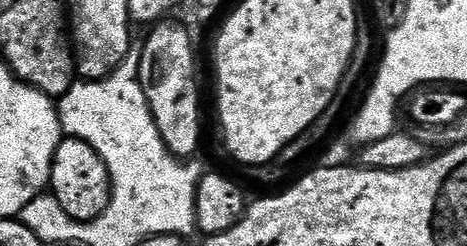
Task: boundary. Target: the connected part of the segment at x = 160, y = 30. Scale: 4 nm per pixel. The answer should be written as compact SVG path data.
M159 21L150 28L151 36L142 44L143 56L139 62L139 84L147 98L151 115L155 118L157 129L165 141L165 145L175 155L191 157L199 147L199 138L203 135L203 123L199 120L199 83L195 80L196 44L189 41L189 33L185 33L183 24L178 21Z

